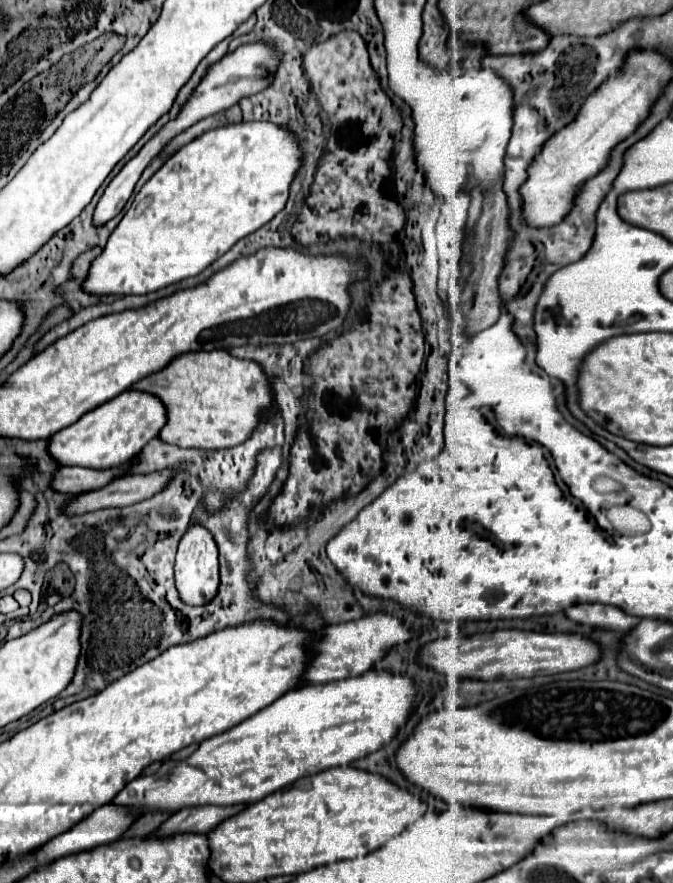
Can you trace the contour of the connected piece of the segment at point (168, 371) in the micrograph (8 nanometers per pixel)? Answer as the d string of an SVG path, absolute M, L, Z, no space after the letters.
M197 351L179 355L165 369L153 373L131 389L159 395L167 407L167 423L159 439L177 447L229 449L245 443L261 417L275 415L277 403L265 369L251 359L237 359L227 351Z

